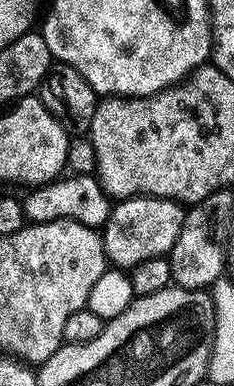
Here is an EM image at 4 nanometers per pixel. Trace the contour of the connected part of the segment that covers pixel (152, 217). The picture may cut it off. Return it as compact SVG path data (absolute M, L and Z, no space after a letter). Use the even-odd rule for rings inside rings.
M122 198L110 209L103 227L106 259L114 267L131 268L143 260L163 258L175 244L185 219L182 203L166 198Z

